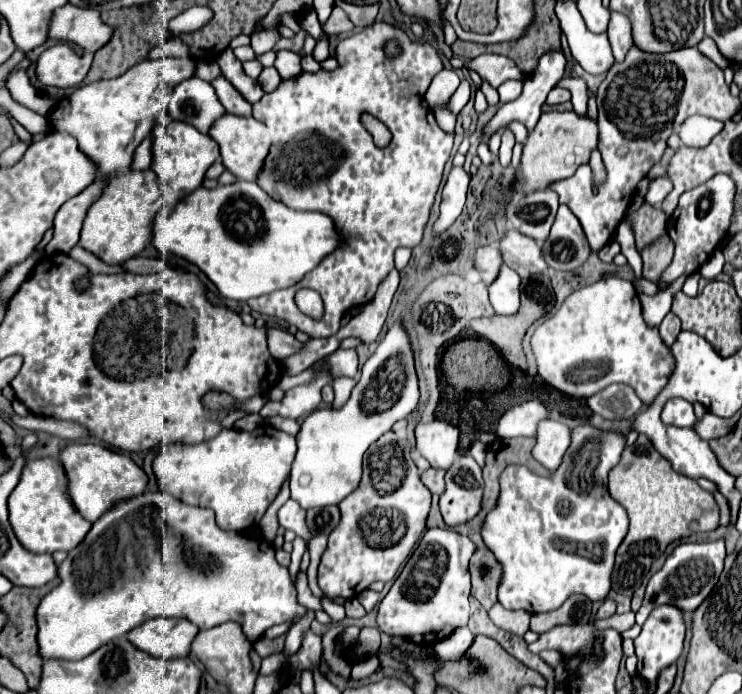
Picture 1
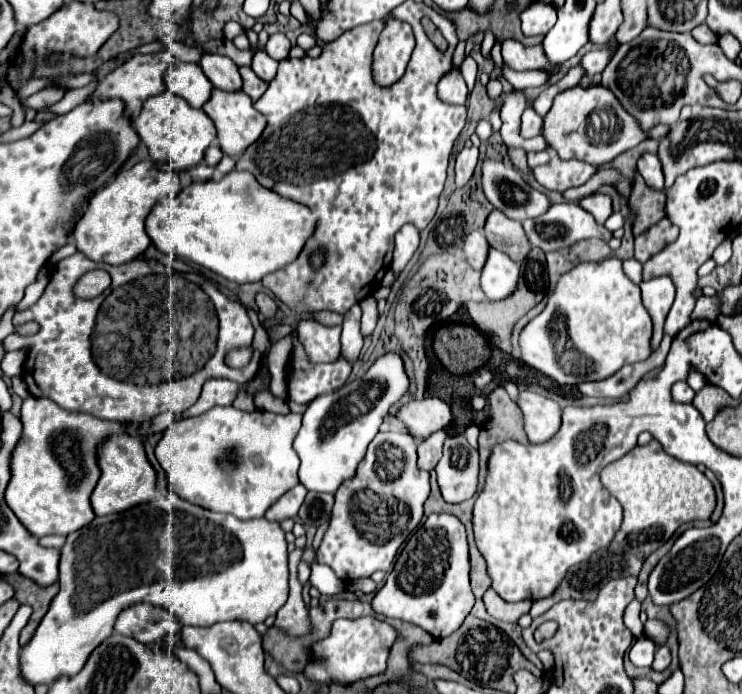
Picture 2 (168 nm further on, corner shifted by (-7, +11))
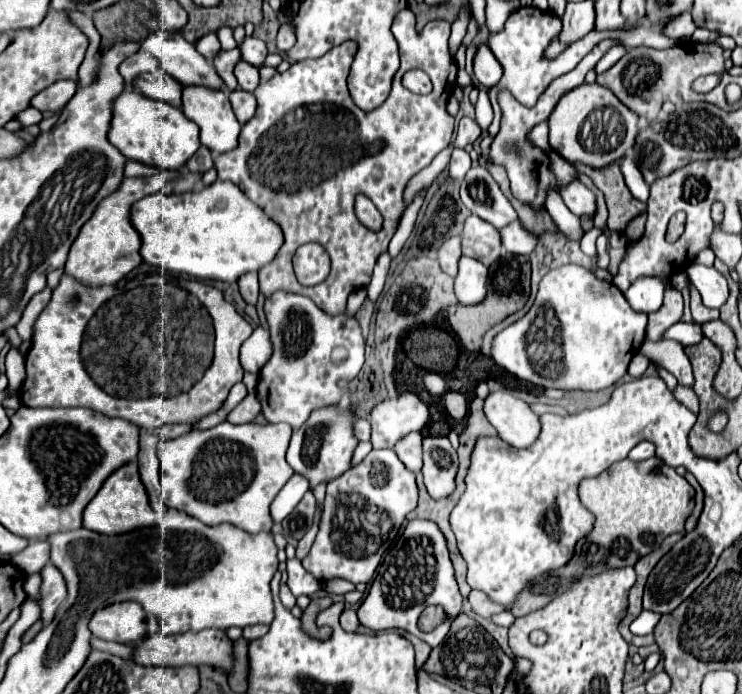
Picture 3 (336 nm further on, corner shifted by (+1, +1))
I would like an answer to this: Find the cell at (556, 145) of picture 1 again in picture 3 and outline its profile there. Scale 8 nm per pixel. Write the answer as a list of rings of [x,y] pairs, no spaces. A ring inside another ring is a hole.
[[[584,83],[566,95],[560,97],[556,107],[548,117],[548,143],[550,147],[568,163],[582,163],[588,167],[602,169],[618,159],[634,147],[638,127],[638,115],[634,115],[628,107],[624,107],[610,89],[600,87],[598,83]],[[588,121],[588,135],[584,131]]]

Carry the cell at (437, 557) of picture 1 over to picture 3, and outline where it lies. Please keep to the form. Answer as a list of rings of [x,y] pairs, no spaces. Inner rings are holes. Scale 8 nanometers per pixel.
[[[428,519],[408,521],[406,529],[394,541],[382,565],[378,567],[370,593],[358,609],[360,623],[372,631],[404,629],[426,641],[430,647],[438,647],[450,631],[450,621],[460,613],[462,613],[462,595],[456,585],[454,567],[442,531],[434,521]],[[426,605],[440,605],[446,613],[446,621],[432,633],[422,633],[418,629],[418,617],[426,609]]]

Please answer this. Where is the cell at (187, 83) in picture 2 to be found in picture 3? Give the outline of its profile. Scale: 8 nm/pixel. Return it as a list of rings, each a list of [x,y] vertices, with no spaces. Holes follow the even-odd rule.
[[[164,69],[140,75],[140,79],[136,79],[134,83],[134,89],[140,89],[146,97],[160,99],[174,107],[182,107],[182,83],[170,77]]]

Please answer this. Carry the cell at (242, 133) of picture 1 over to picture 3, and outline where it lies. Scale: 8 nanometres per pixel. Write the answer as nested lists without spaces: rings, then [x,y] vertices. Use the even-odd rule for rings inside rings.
[[[184,87],[182,93],[182,111],[184,115],[200,127],[200,143],[208,147],[212,153],[226,153],[238,147],[240,137],[240,121],[234,115],[234,109],[228,101],[228,91],[214,91],[206,87]]]

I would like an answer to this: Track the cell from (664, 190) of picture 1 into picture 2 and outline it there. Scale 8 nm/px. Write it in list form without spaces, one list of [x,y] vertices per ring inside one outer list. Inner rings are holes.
[[[644,153],[638,159],[638,171],[644,177],[646,185],[652,189],[664,189],[664,175],[662,175],[662,165],[660,159],[654,153]]]

